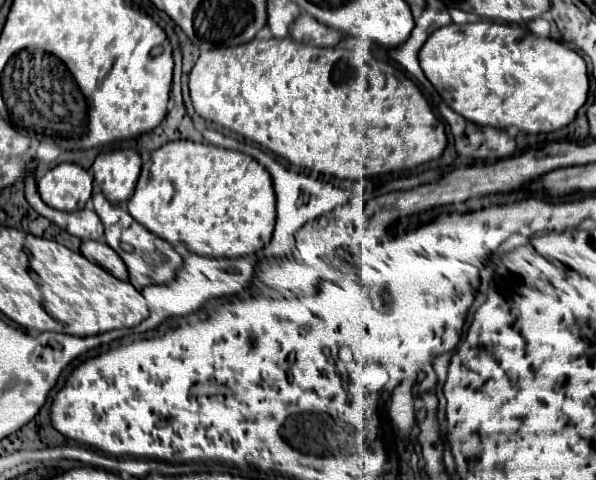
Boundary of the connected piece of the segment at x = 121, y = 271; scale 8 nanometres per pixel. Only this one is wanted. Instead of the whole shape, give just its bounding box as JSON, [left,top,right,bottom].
[80,242,128,280]

